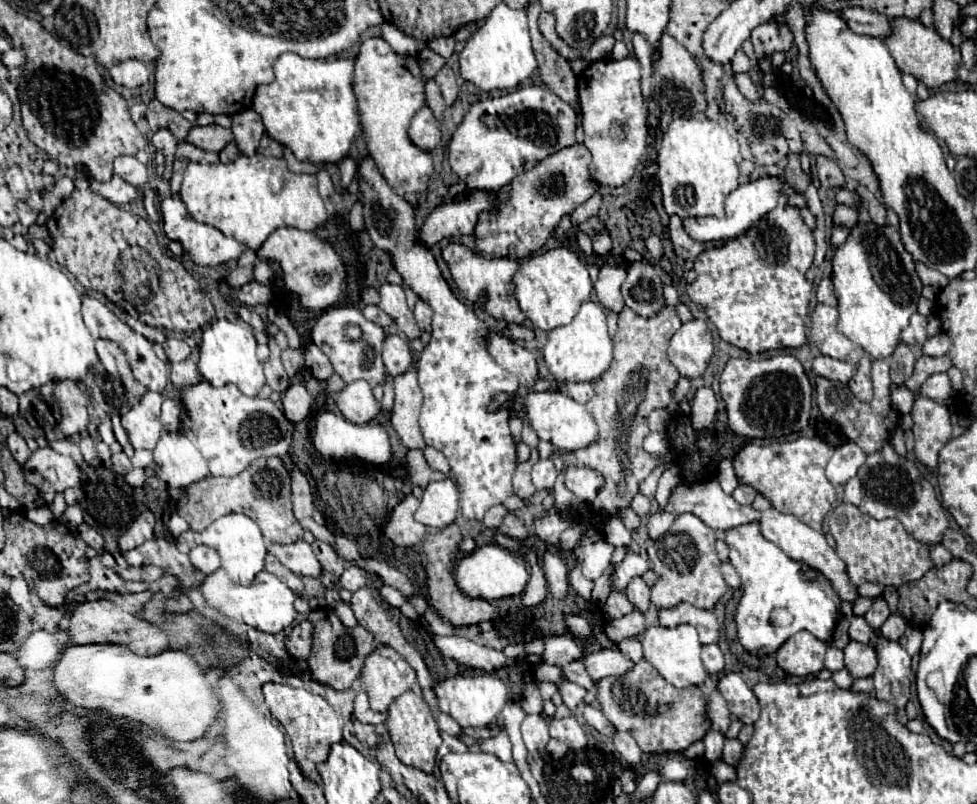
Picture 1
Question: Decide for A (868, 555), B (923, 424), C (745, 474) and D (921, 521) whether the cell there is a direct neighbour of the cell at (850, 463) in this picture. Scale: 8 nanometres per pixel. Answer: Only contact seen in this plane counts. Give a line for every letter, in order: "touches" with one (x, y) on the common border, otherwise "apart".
A: apart
B: apart
C: touches (825, 471)
D: touches (856, 473)

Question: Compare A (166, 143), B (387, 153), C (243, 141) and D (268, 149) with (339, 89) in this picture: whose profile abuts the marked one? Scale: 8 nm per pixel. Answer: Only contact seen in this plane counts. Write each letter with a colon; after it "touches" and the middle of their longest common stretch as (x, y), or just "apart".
A: apart
B: touches (356, 95)
C: touches (260, 118)
D: touches (274, 139)

